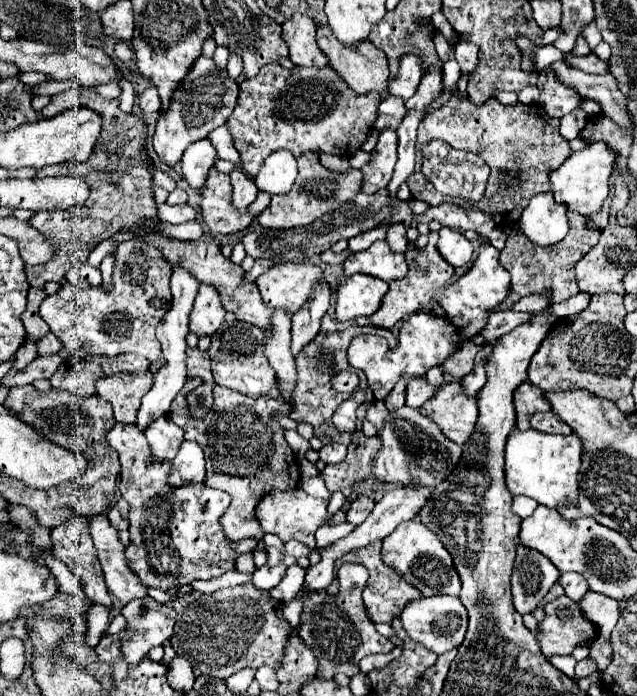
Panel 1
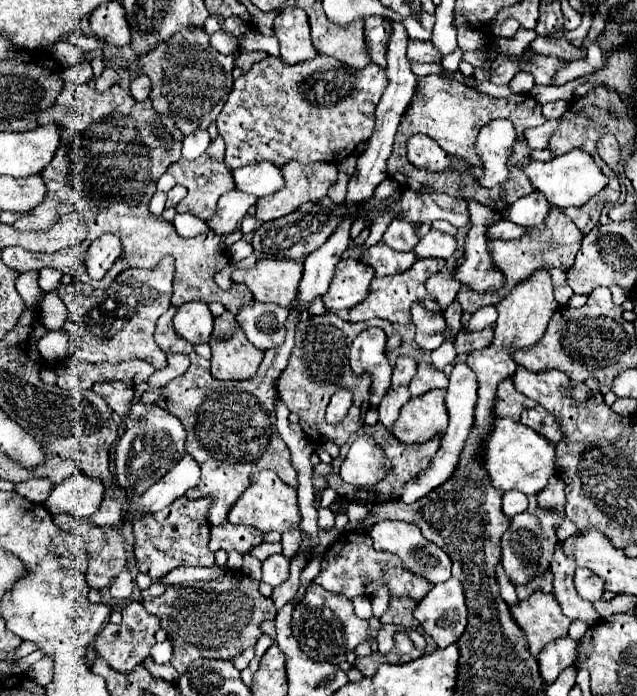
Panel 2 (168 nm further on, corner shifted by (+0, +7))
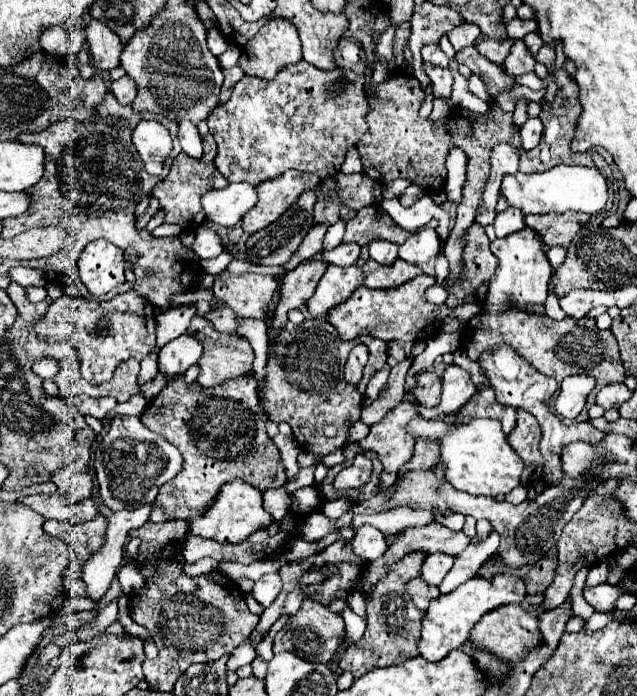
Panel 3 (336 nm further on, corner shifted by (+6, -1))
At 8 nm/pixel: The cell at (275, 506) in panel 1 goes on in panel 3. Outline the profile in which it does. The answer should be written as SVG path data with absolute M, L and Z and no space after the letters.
M234 480L234 482L222 486L222 492L218 494L214 508L210 508L210 512L206 512L206 516L202 520L190 522L190 534L214 538L218 542L236 544L236 542L244 542L254 532L266 528L272 520L274 520L272 514L266 512L262 506L262 492L258 488L254 488L252 484L246 484L242 480Z

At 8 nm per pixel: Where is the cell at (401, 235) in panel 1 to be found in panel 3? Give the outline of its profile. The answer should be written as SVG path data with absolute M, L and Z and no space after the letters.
M376 238L368 244L370 258L380 262L380 264L392 264L398 258L398 244L388 242L384 238Z

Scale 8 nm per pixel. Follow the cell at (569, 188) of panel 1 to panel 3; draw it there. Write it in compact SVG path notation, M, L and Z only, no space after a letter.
M558 164L546 172L536 174L508 174L502 180L502 194L508 198L510 206L522 208L526 214L562 214L562 212L586 212L586 214L598 214L604 210L608 200L608 188L604 176L598 172L598 168L588 166L566 166Z

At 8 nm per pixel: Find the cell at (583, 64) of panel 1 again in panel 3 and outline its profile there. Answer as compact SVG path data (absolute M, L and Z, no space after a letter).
M524 40L514 42L514 48L510 50L508 60L504 60L504 62L506 62L506 68L510 68L510 72L514 72L516 76L532 72L536 66L536 58L532 56L532 52L528 50Z

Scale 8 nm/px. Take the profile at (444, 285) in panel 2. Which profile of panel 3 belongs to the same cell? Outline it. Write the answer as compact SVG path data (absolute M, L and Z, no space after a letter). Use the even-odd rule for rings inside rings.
M396 74L392 76L382 88L378 90L378 96L382 96L380 102L374 100L370 92L370 82L366 80L366 92L370 96L370 112L368 112L368 132L358 142L358 152L364 164L364 174L374 178L380 184L388 184L396 178L410 180L414 186L426 190L428 194L438 192L446 186L446 158L454 146L460 146L470 156L470 170L468 180L464 188L464 200L458 206L458 218L456 226L450 232L446 244L444 244L444 256L450 262L450 274L446 278L448 284L458 282L464 276L464 234L474 222L474 214L478 206L482 206L482 194L486 180L490 176L490 155L492 148L500 142L508 142L514 134L518 134L518 128L514 126L512 112L504 112L496 106L490 106L486 114L474 114L466 108L454 108L450 114L450 120L444 118L440 122L430 122L430 118L420 118L420 108L424 104L426 92L420 86L420 82L414 76ZM458 140L466 140L464 146L458 144Z

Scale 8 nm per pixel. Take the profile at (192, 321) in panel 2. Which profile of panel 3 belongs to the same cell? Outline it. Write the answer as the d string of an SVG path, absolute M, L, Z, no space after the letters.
M182 334L174 340L170 340L160 352L158 352L158 368L166 372L168 380L174 380L176 374L186 372L192 364L198 362L202 356L202 342L192 334Z

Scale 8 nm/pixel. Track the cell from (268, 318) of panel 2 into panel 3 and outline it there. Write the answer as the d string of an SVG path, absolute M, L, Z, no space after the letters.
M222 308L222 310L210 310L208 320L212 320L212 324L226 334L238 336L238 326L240 326L240 318L232 308Z

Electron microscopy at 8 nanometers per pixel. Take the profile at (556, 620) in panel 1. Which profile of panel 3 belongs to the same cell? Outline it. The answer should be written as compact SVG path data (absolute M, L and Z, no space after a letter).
M504 604L482 616L482 620L476 624L476 628L470 634L470 642L478 648L490 648L490 652L494 652L496 656L502 656L504 660L518 664L530 654L530 650L542 646L542 632L538 624L540 620L530 616L526 610L522 610L522 606Z

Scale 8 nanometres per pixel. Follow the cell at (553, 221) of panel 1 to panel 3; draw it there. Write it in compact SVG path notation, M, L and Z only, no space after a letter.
M506 208L504 212L500 212L494 220L494 228L496 228L496 236L508 236L512 232L518 232L526 226L526 216L520 208Z

